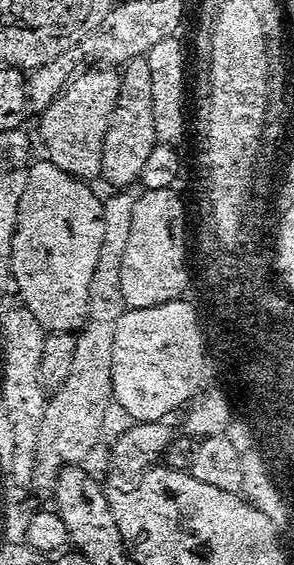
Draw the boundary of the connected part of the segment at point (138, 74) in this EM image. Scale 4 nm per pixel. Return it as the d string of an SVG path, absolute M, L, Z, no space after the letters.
M137 56L126 62L120 74L119 98L103 138L103 166L100 174L102 181L114 184L112 187L117 190L136 185L140 181L143 165L159 142L155 134L155 114L151 110L151 66L147 66L145 56Z

